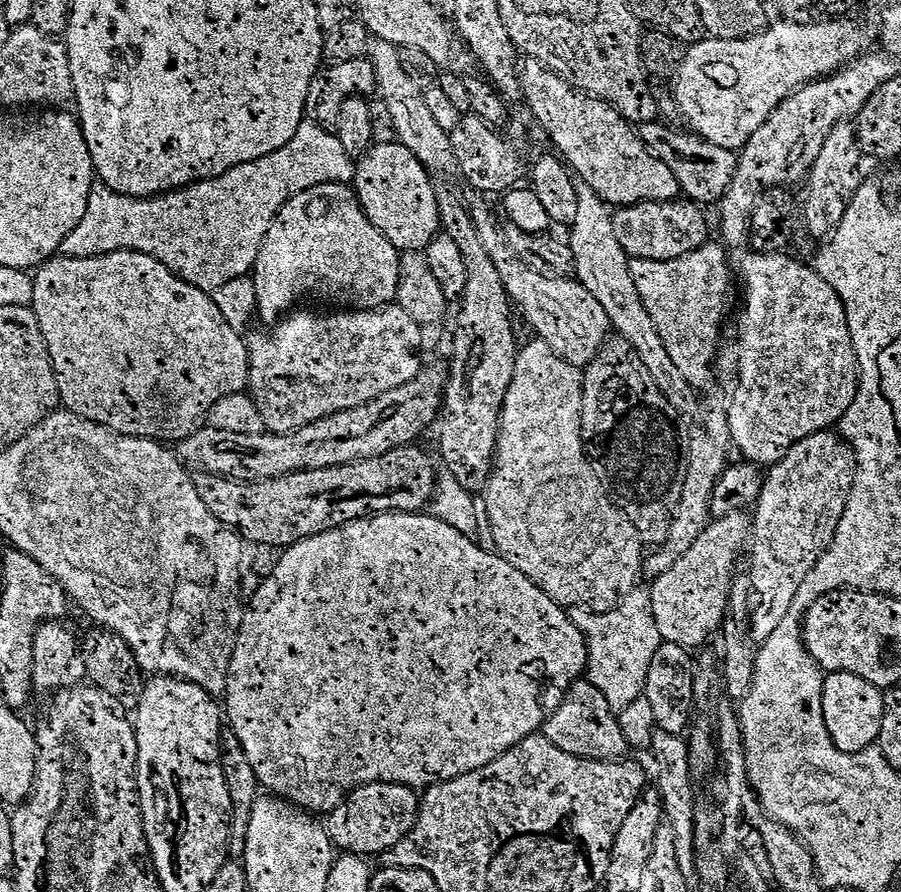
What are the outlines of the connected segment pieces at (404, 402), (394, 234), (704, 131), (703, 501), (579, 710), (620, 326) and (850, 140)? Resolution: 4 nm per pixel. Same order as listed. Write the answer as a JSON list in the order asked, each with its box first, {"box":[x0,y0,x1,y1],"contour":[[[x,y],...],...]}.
[{"box":[178,364,449,482],"contour":[[[440,364],[421,367],[418,375],[406,382],[406,386],[390,390],[382,394],[382,398],[374,398],[374,402],[354,406],[354,410],[330,414],[318,422],[302,426],[297,432],[287,432],[281,436],[270,431],[265,431],[262,436],[230,434],[226,430],[201,426],[191,436],[179,441],[178,455],[185,465],[193,469],[213,472],[216,476],[243,478],[248,482],[378,458],[395,448],[415,445],[419,441],[416,439],[431,424],[433,427],[437,423],[449,379],[449,369],[444,369]]]},{"box":[354,143,442,253],"contour":[[[373,143],[368,153],[359,157],[354,187],[366,218],[370,218],[401,253],[424,252],[442,230],[433,177],[402,143]]]},{"box":[674,18,866,150],"contour":[[[788,18],[785,24],[769,23],[767,28],[754,36],[741,40],[720,40],[705,38],[689,47],[684,61],[674,77],[676,104],[682,115],[688,119],[687,127],[706,142],[739,150],[749,138],[764,125],[778,110],[778,106],[803,84],[812,84],[823,76],[830,76],[851,60],[863,56],[866,51],[864,32],[852,18],[824,18],[821,24],[795,24]]]},{"box":[642,411,733,582],"contour":[[[727,411],[706,413],[704,436],[694,437],[689,444],[687,441],[686,459],[682,464],[684,481],[682,482],[680,501],[676,511],[672,513],[670,534],[664,544],[647,553],[642,565],[642,576],[645,581],[651,582],[662,574],[666,574],[666,570],[670,570],[670,566],[674,566],[674,562],[678,562],[678,558],[682,558],[682,554],[686,554],[686,550],[690,550],[690,546],[694,546],[694,542],[698,542],[699,536],[712,523],[714,519],[712,514],[714,486],[718,486],[718,478],[722,478],[722,474],[728,469],[730,463],[728,451],[731,453],[733,448]]]},{"box":[542,678,630,762],"contour":[[[581,678],[567,689],[563,696],[564,701],[553,712],[551,709],[550,715],[542,725],[542,735],[550,742],[554,742],[554,746],[558,746],[558,750],[566,750],[566,754],[574,754],[587,760],[611,760],[613,762],[629,755],[630,746],[626,742],[626,738],[622,738],[619,715],[610,706],[610,702],[606,702],[606,698],[602,698],[602,690],[598,690],[587,678]]]},{"box":[570,179,693,410],"contour":[[[577,179],[576,189],[578,218],[574,218],[570,226],[570,243],[576,263],[575,279],[579,280],[586,290],[590,290],[594,298],[598,298],[598,303],[602,305],[602,310],[606,310],[613,329],[636,347],[638,358],[642,358],[642,366],[648,368],[652,381],[662,390],[662,394],[677,410],[684,410],[692,400],[693,385],[688,384],[686,378],[682,378],[682,370],[678,370],[678,366],[674,366],[670,359],[670,354],[666,354],[662,334],[658,334],[658,326],[654,326],[654,318],[650,318],[638,294],[638,286],[634,286],[630,257],[614,234],[613,209],[584,180]]]},{"box":[802,122,862,238],"contour":[[[845,122],[834,126],[834,130],[830,130],[830,138],[826,138],[826,146],[822,146],[822,154],[818,154],[806,177],[808,197],[802,200],[802,224],[803,227],[804,224],[808,227],[810,235],[827,238],[840,225],[862,183],[860,160],[862,161],[862,153],[856,143],[855,123]]]}]

